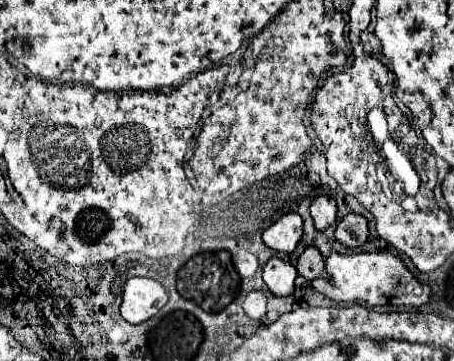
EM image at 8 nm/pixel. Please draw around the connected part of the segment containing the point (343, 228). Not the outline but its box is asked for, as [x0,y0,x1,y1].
[335,215,367,247]

